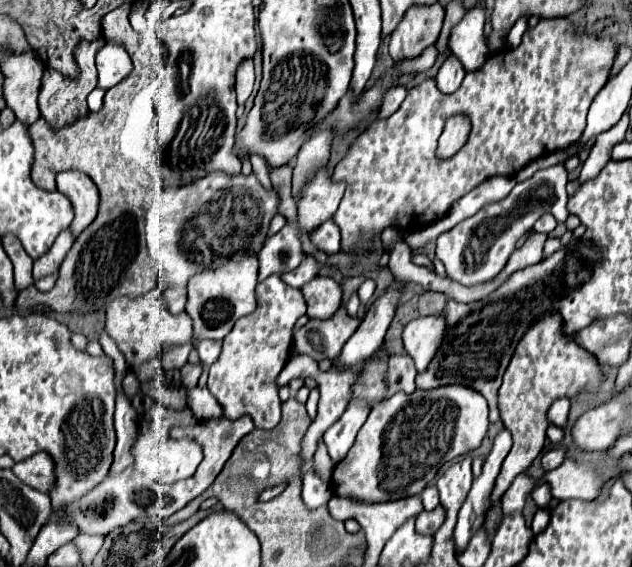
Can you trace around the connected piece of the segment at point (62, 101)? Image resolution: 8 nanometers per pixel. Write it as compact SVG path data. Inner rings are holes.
M97 39L97 41L87 42L81 41L75 49L75 63L79 65L79 77L75 79L69 79L69 77L63 77L59 71L53 71L53 69L45 69L43 71L43 79L41 79L41 93L39 93L39 109L41 109L41 115L43 119L59 129L59 127L65 127L73 121L77 121L79 117L87 115L89 109L87 109L87 95L97 87L97 69L95 69L95 55L97 51L105 45L105 39Z

